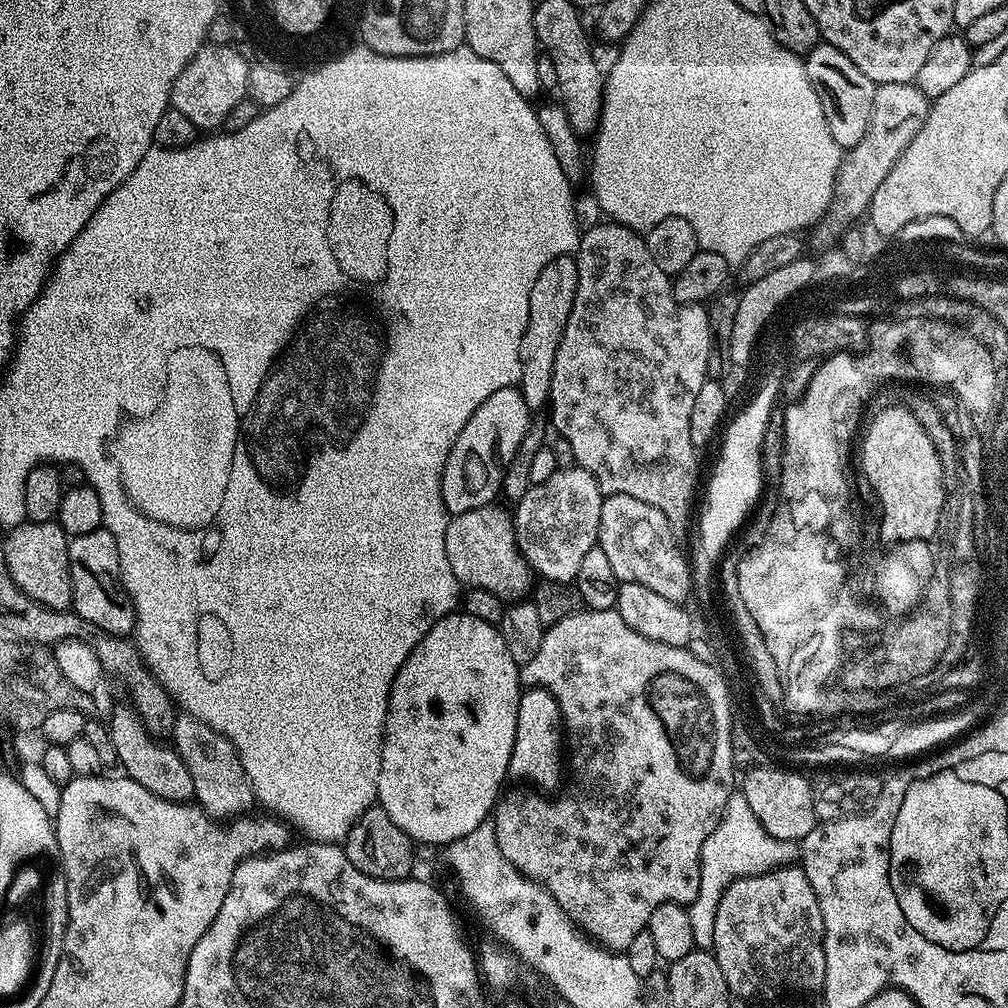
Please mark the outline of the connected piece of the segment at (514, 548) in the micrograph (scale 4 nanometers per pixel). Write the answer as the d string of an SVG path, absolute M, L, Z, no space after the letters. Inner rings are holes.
M495 503L485 508L466 510L462 514L452 516L446 526L446 558L450 558L450 570L454 570L456 579L468 588L481 588L500 597L504 602L516 600L519 596L527 597L534 588L534 573L528 565L528 559L520 552L516 541L516 526L511 511L496 508Z

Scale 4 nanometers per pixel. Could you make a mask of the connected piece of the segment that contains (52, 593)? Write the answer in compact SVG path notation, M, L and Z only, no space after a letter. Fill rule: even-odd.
M56 520L46 522L25 522L7 533L8 541L2 544L6 554L6 566L10 570L10 578L34 602L42 602L42 606L50 606L53 610L69 610L72 607L72 583L70 582L70 566L68 565L68 542L70 537L62 530Z

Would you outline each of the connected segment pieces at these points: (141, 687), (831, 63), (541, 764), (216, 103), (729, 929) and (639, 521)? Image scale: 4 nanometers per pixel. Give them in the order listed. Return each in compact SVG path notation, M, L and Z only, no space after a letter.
M90 622L88 632L84 632L84 636L77 636L75 640L86 642L98 656L99 664L102 666L104 674L109 679L112 677L120 680L132 692L132 706L153 735L166 736L171 733L176 717L174 702L168 691L152 676L152 672L141 658L139 648L131 639L110 634L109 631L103 630L94 622Z
M823 42L810 50L803 61L806 74L814 86L814 94L818 94L818 102L822 102L822 114L826 118L826 126L830 126L834 142L842 150L858 145L870 125L876 83L866 78L866 74L862 74L862 70L858 70L858 66L854 66L846 54L842 54L842 50Z
M524 688L518 702L518 722L514 750L510 754L508 776L525 780L536 790L548 790L562 780L562 721L554 697L545 688Z
M201 45L171 87L169 105L202 132L219 129L230 110L247 97L247 75L251 66L233 45Z
M785 866L775 868L762 874L754 874L742 878L739 887L744 892L729 890L722 894L718 902L718 910L714 914L714 938L712 939L711 953L715 956L718 966L722 970L722 978L726 978L726 986L733 997L740 1000L776 1000L779 996L808 996L811 992L823 993L824 979L826 978L826 950L824 949L824 927L822 926L822 910L818 910L819 895L816 889L810 886L804 869L799 866Z
M626 494L605 495L602 502L602 518L600 519L600 538L598 547L604 551L617 581L638 582L642 586L650 586L654 594L662 594L674 604L684 604L689 599L692 589L692 571L690 560L680 553L678 537L672 533L672 527L666 522L666 514L646 502L638 502L638 498L630 498Z

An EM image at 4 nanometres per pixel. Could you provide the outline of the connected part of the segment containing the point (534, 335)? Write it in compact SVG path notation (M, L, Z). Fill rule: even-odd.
M566 254L554 258L542 268L530 292L530 310L527 329L523 332L519 347L520 383L523 400L530 412L536 412L547 405L550 383L553 377L554 359L565 333L566 321L573 309L574 297L578 290L578 268L573 255Z

